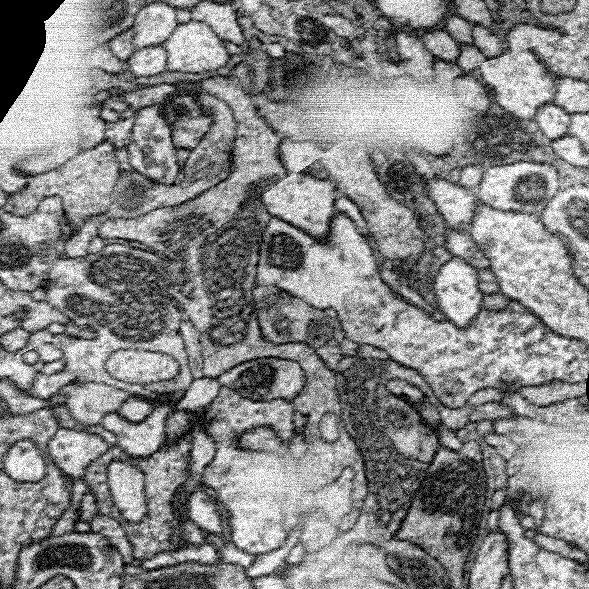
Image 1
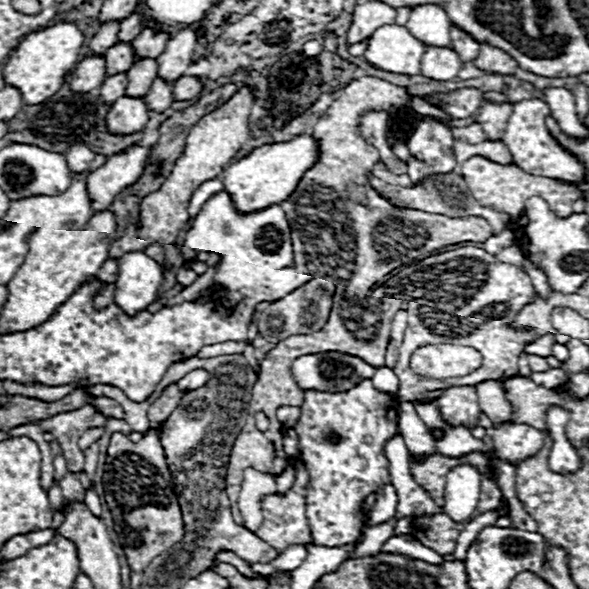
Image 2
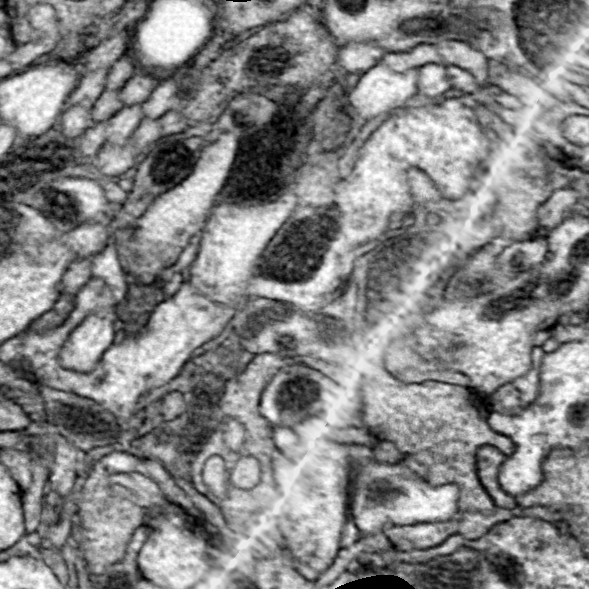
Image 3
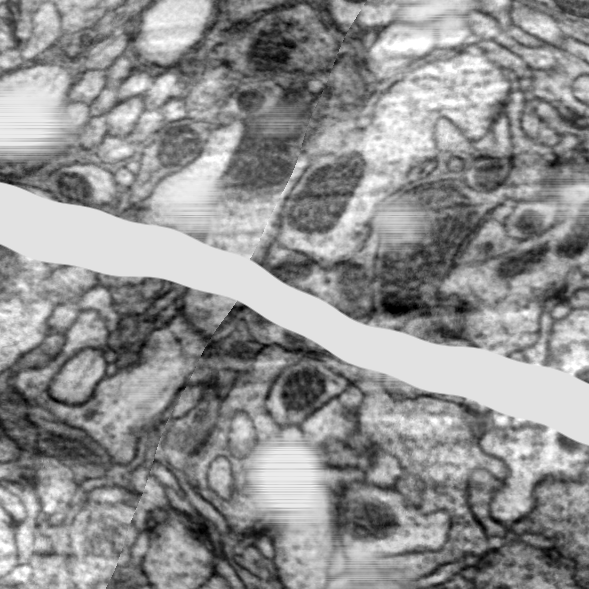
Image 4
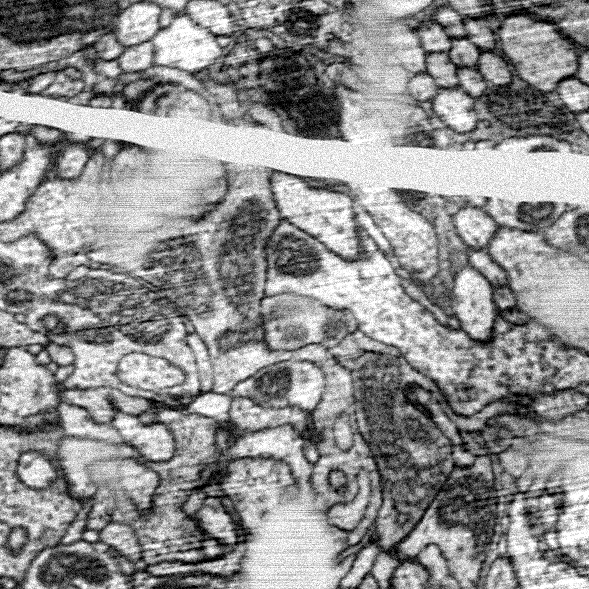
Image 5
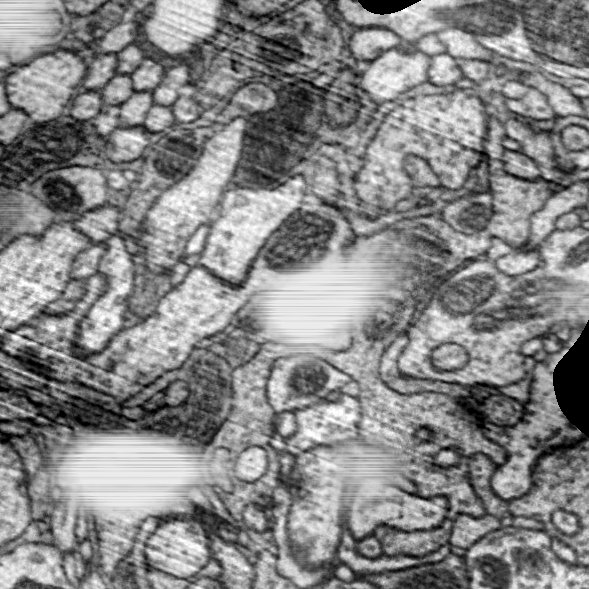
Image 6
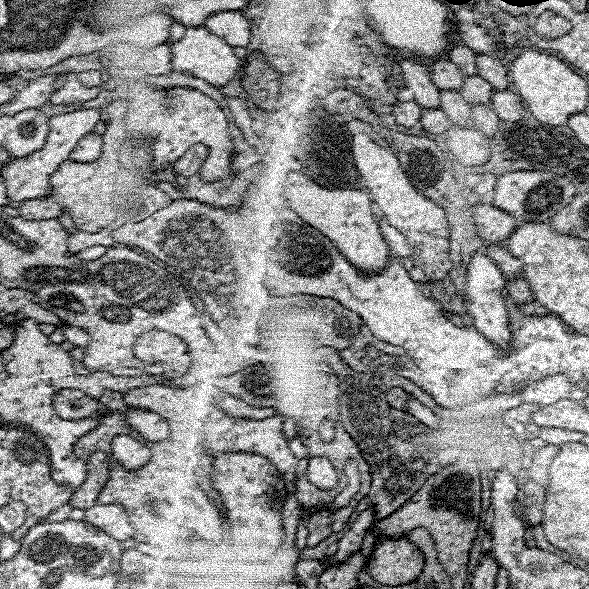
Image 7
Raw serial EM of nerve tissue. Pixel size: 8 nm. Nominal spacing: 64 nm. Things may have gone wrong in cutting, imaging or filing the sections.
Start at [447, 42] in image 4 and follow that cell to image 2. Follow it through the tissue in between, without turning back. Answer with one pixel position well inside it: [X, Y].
[442, 63]

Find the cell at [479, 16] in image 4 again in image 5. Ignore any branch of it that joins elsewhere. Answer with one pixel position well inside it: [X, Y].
[107, 48]

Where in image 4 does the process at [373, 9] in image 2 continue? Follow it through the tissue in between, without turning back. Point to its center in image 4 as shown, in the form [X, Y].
[373, 18]

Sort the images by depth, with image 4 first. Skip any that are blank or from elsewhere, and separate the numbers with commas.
4, 3, 6, 7, 5, 1, 2

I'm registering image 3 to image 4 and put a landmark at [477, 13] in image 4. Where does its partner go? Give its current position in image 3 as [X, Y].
[454, 68]

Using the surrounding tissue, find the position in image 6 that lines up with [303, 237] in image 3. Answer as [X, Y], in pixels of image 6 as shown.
[310, 228]

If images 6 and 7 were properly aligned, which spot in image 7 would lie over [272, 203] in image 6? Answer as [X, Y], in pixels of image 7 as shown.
[326, 210]

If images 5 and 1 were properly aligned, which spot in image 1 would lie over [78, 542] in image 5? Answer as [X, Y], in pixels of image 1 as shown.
[65, 534]

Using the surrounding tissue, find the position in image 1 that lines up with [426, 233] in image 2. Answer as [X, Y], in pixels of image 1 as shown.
[158, 229]

